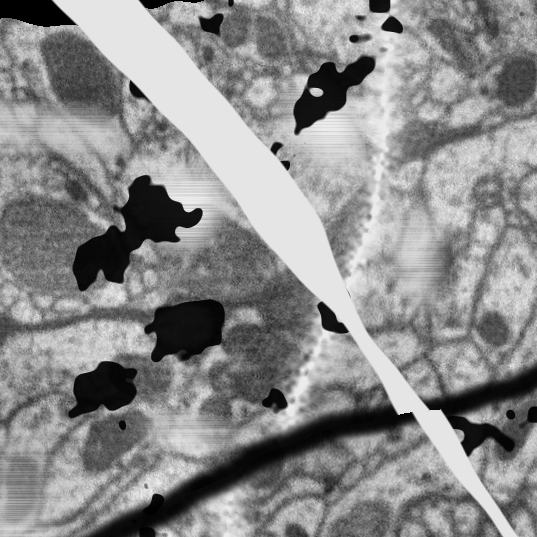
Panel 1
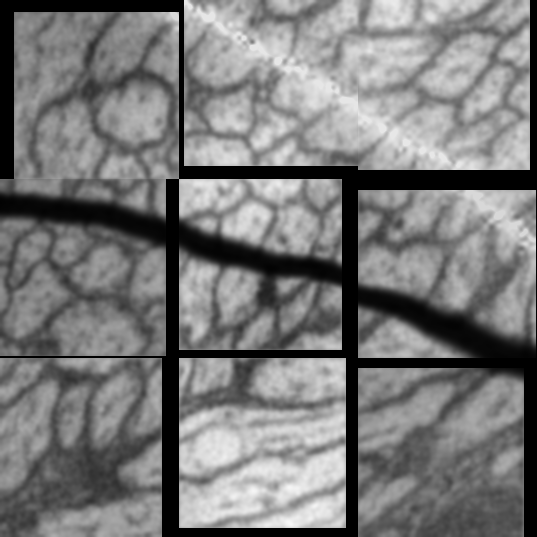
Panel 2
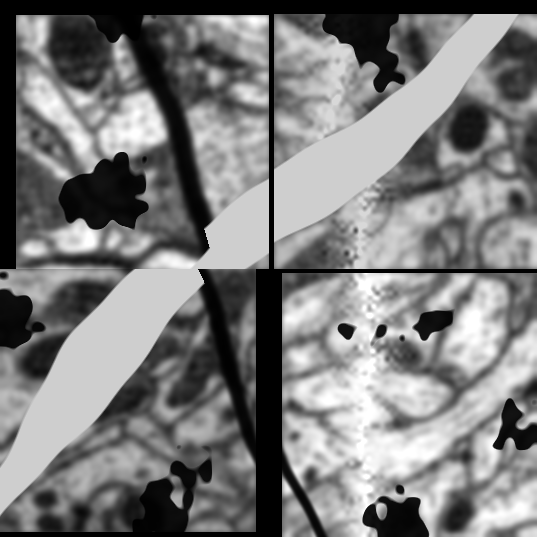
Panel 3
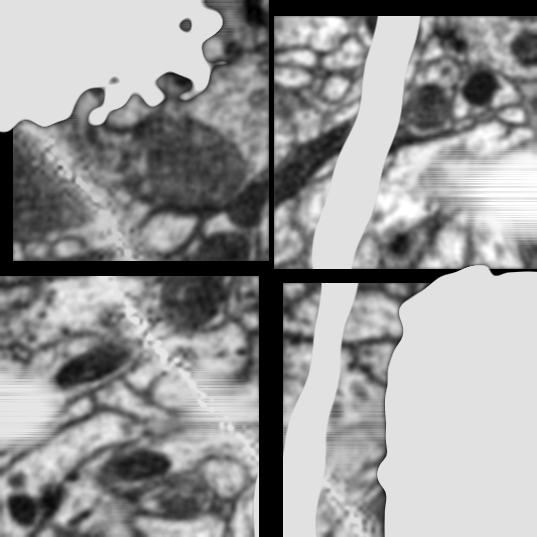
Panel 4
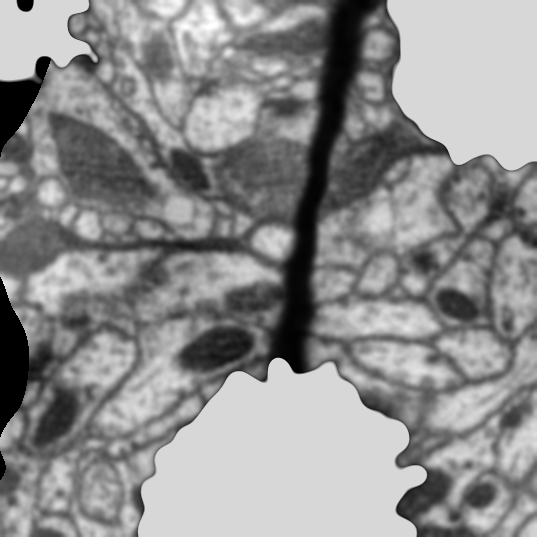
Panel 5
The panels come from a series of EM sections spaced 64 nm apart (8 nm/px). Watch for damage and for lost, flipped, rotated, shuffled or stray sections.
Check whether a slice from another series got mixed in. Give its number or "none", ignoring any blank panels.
2

